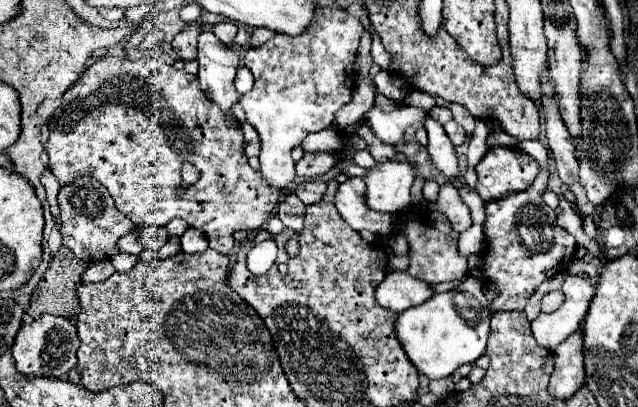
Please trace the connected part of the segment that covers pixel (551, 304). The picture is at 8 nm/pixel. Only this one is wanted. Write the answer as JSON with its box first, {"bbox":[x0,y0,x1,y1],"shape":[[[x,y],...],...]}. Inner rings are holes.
{"bbox":[541,291,563,313],"shape":[[[551,291],[541,299],[541,311],[551,313],[551,311],[559,309],[561,303],[563,303],[563,293],[561,291]]]}

